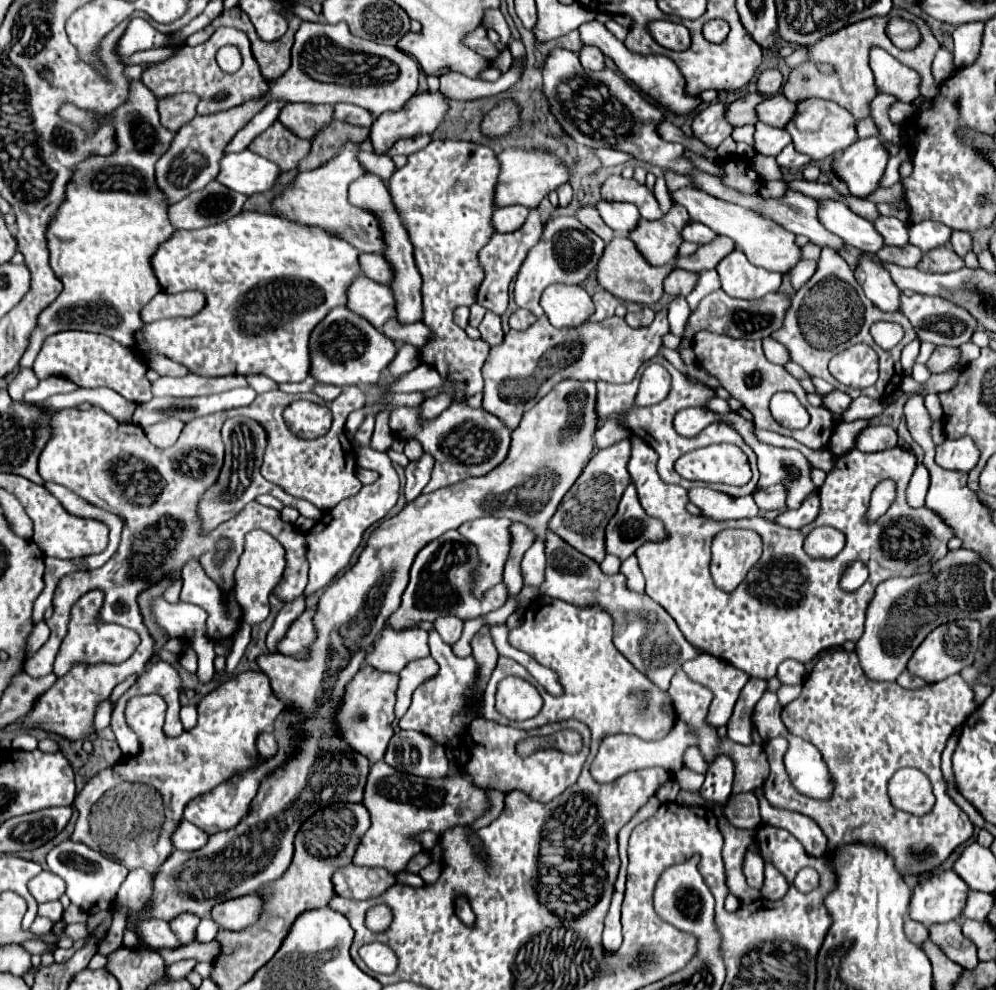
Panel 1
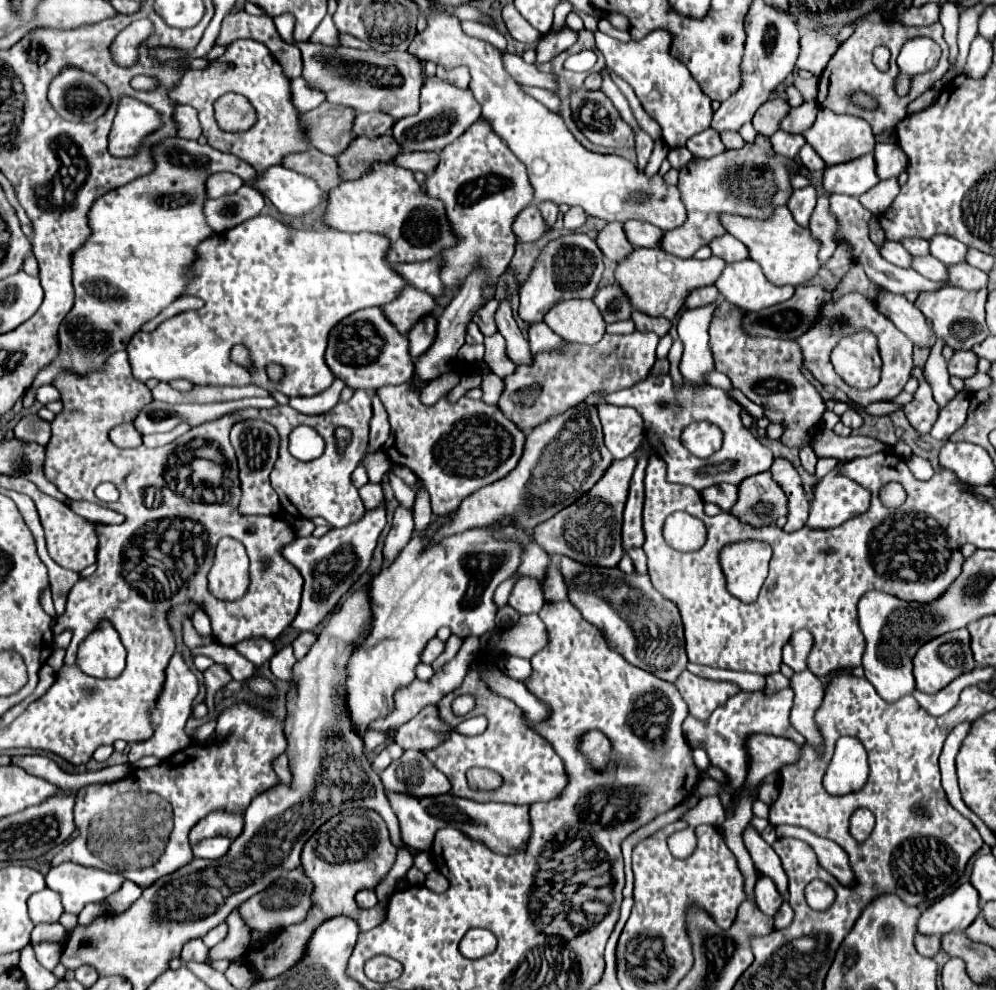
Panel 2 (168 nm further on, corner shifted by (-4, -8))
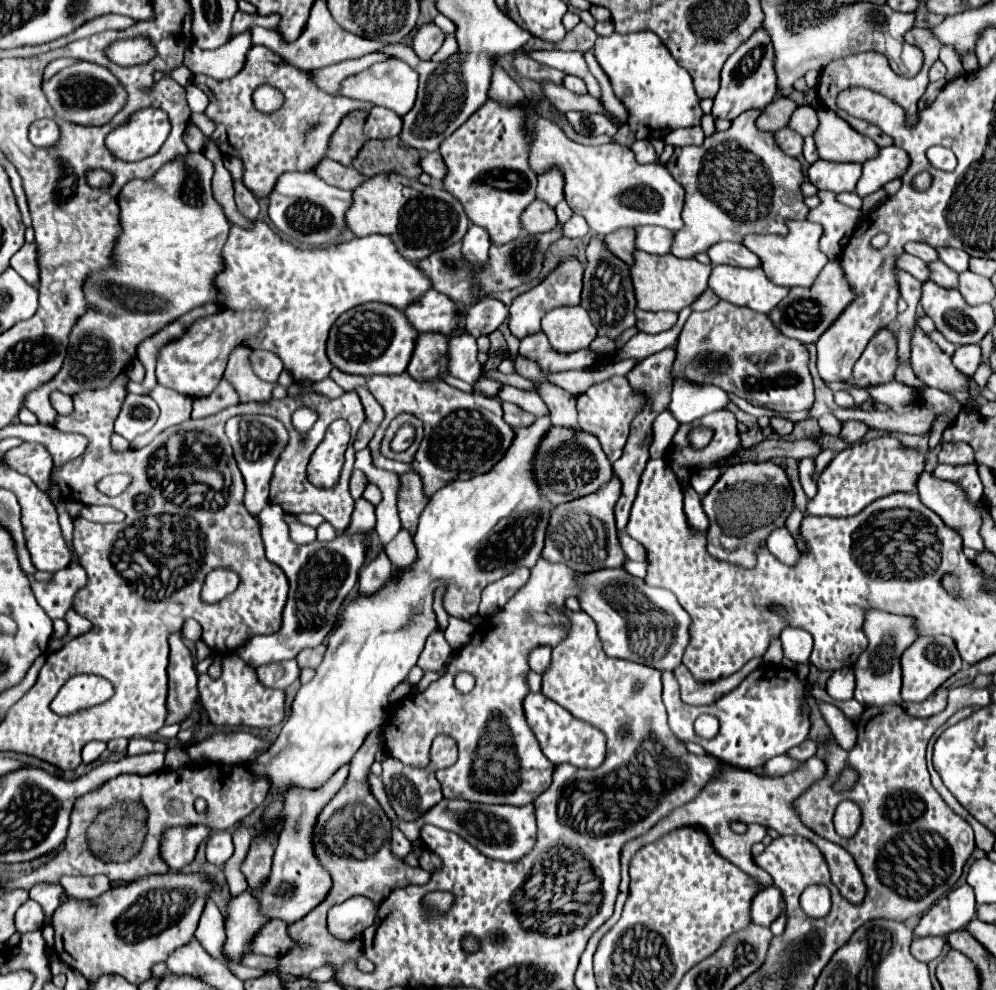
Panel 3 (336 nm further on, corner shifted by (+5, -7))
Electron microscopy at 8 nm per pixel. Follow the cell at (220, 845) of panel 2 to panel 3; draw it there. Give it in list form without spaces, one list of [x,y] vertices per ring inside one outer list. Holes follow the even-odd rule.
[[[213,832],[205,844],[205,856],[207,862],[215,866],[223,866],[233,854],[233,842],[231,842],[231,832]]]

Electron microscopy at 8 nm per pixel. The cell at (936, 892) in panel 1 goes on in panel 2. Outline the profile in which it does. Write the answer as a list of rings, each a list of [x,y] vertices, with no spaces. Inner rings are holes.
[[[964,883],[954,893],[946,895],[932,907],[928,907],[920,921],[918,931],[924,935],[946,935],[952,931],[966,931],[970,923],[980,915],[978,891]]]

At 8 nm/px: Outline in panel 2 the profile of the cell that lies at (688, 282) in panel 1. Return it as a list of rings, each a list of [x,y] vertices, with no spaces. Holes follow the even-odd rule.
[[[710,285],[710,287],[702,287],[702,289],[696,289],[694,293],[690,293],[690,297],[686,299],[686,307],[696,309],[696,307],[704,307],[704,305],[710,305],[716,301],[718,301],[716,287]]]

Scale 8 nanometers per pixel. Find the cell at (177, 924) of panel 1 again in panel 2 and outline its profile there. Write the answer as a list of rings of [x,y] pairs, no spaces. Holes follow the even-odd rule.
[[[202,939],[188,941],[182,949],[182,959],[184,961],[196,961],[196,963],[208,963],[208,947],[202,943]]]

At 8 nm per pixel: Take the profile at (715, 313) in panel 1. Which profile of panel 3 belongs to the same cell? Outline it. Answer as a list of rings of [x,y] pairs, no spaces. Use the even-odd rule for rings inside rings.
[[[827,262],[827,266],[819,272],[817,280],[807,288],[791,288],[789,296],[769,312],[769,318],[773,320],[773,326],[779,328],[783,336],[801,340],[803,344],[815,342],[825,328],[841,314],[841,310],[853,300],[853,292],[849,290],[849,284],[843,280],[843,272],[839,262]]]

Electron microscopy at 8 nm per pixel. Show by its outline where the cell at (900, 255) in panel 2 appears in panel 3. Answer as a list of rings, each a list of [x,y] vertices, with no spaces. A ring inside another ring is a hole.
[[[903,252],[903,256],[897,256],[897,268],[913,274],[921,282],[927,282],[927,278],[929,278],[929,270],[927,270],[925,262],[917,260],[917,256],[909,256],[905,252]]]

